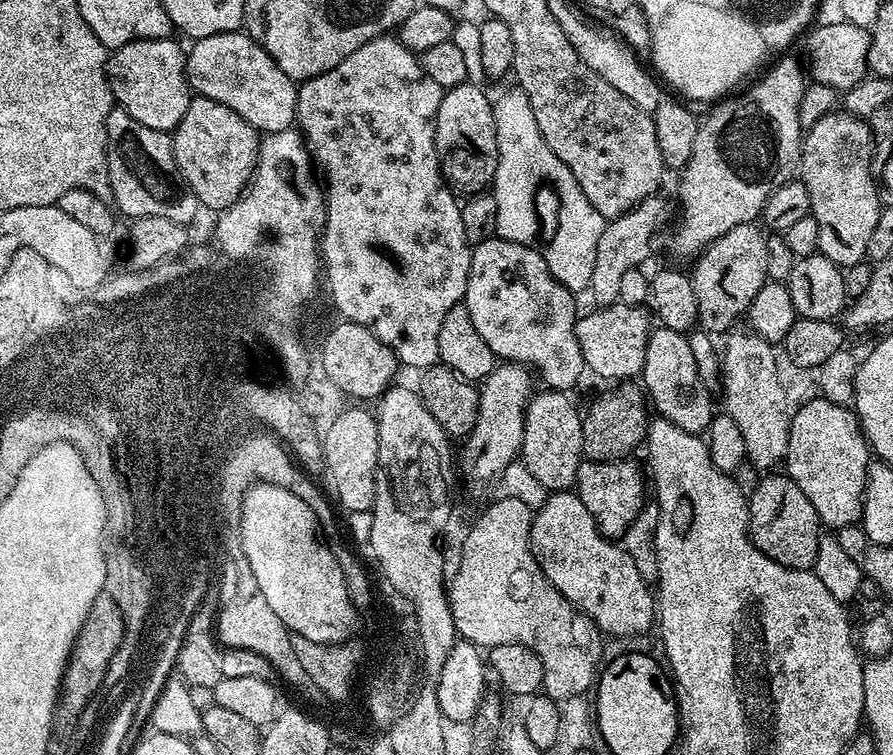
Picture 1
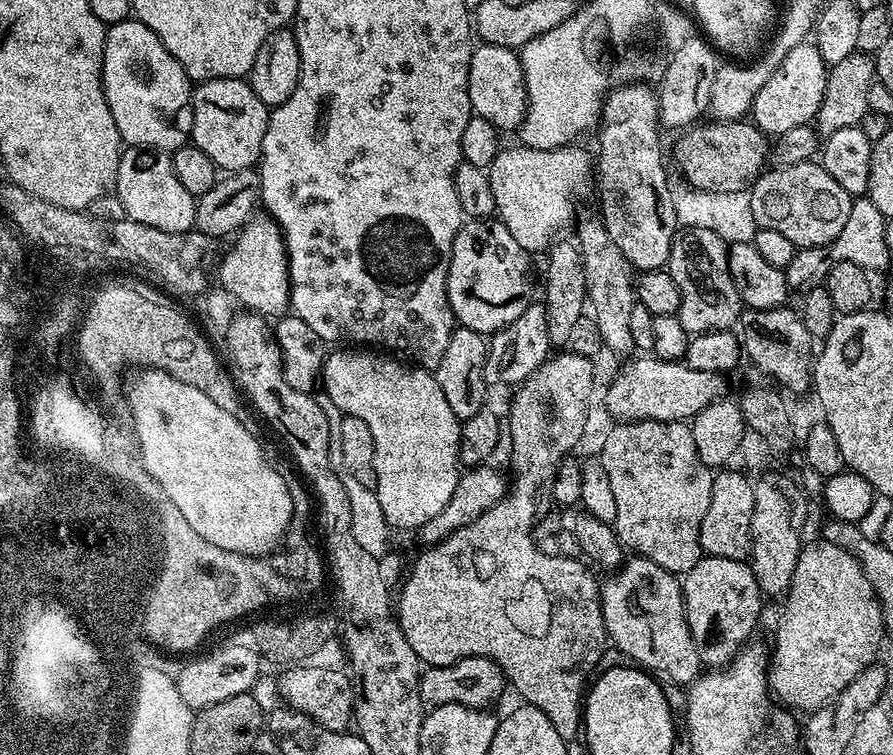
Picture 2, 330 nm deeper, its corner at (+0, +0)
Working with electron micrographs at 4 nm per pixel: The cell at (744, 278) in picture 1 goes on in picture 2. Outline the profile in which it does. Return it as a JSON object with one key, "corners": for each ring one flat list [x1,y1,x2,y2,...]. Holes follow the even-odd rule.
{"corners":[[684,228,672,241,666,271,677,283,681,292,679,310,682,326,689,334,731,329,742,316,740,295,730,276,728,265,729,245,714,230]]}

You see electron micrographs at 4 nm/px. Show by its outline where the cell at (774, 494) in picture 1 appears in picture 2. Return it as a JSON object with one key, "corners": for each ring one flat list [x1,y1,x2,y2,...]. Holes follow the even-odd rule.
{"corners":[[701,555,700,561,690,571,683,573,682,587,686,622,690,626,690,634,694,638,694,646,700,655,701,665,712,670,726,667,740,653,740,649,753,639,752,631,755,630,756,619,760,616,762,593,751,563]]}

